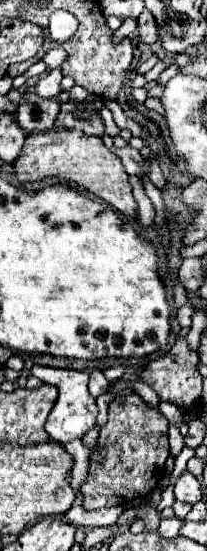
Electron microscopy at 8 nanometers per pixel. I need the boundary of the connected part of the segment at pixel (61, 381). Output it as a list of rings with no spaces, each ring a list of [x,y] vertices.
[[[33,366],[31,374],[37,376],[41,382],[49,382],[59,390],[57,402],[45,422],[45,432],[49,434],[49,438],[61,446],[65,446],[67,442],[75,440],[75,438],[83,438],[83,434],[95,426],[97,422],[97,404],[95,398],[89,394],[87,390],[87,382],[89,382],[89,374],[79,372],[79,370],[67,370],[67,368],[49,368],[49,366]]]

